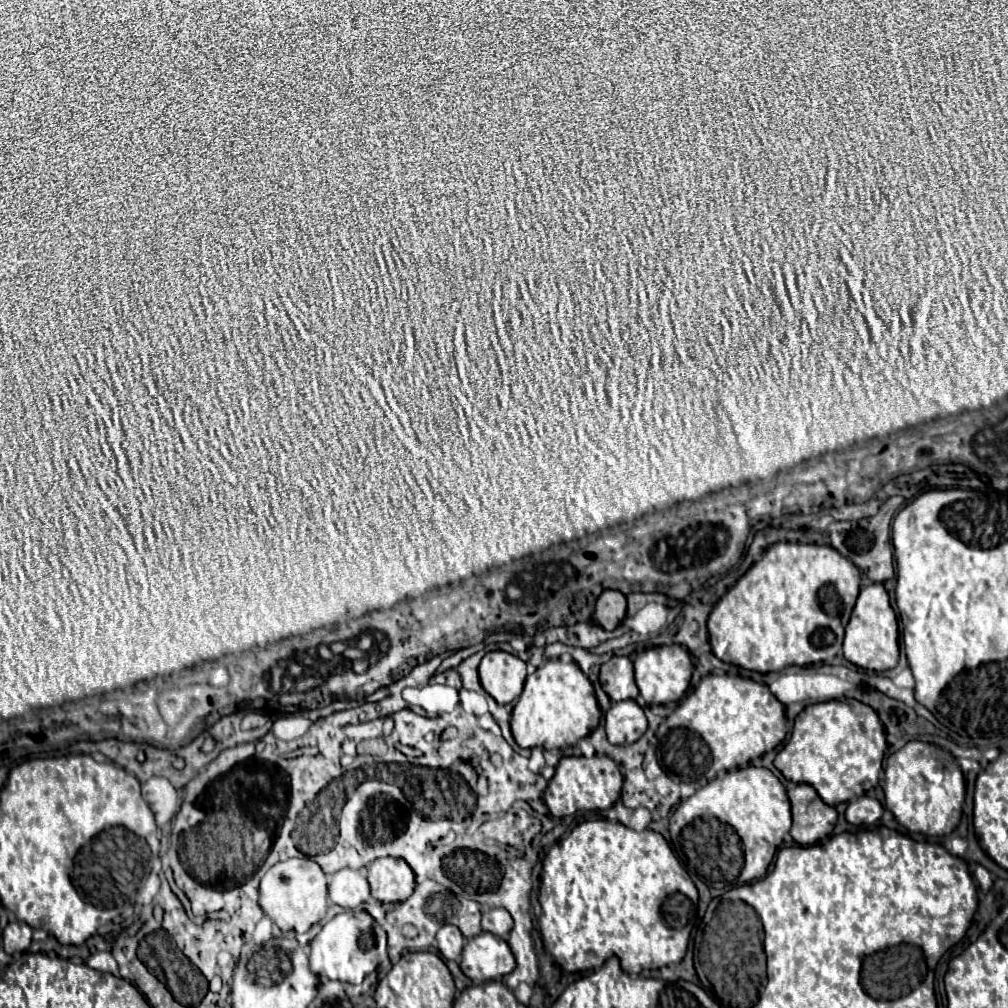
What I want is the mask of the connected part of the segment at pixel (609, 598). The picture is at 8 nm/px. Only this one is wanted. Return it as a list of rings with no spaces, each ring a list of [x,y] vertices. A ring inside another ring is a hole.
[[[607,589],[599,595],[597,607],[595,607],[595,621],[607,629],[613,631],[627,615],[627,599],[621,591]]]

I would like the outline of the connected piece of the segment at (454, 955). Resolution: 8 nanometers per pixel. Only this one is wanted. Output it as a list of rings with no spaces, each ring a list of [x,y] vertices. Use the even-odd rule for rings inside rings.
[[[443,925],[437,931],[437,947],[445,959],[459,961],[463,945],[465,945],[465,937],[455,925]]]

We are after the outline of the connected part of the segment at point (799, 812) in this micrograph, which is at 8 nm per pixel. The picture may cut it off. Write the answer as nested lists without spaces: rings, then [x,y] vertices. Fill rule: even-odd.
[[[795,785],[795,789],[788,790],[788,797],[793,813],[791,837],[799,845],[815,845],[833,833],[837,811],[823,803],[811,785]]]

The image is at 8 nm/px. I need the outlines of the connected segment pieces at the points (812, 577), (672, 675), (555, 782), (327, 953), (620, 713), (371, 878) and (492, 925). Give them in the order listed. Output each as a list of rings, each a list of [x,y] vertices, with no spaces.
[[[775,543],[713,607],[707,621],[713,653],[725,663],[757,673],[833,659],[841,651],[845,625],[859,591],[859,567],[837,549],[811,543]]]
[[[681,645],[649,647],[643,653],[639,653],[637,659],[635,659],[635,681],[637,681],[639,693],[641,693],[641,697],[645,699],[647,705],[651,705],[651,703],[661,705],[661,703],[679,701],[689,687],[691,671],[693,671],[691,655]]]
[[[563,757],[555,767],[555,775],[545,789],[545,805],[553,817],[573,815],[575,811],[609,809],[621,795],[623,777],[619,767],[609,757]]]
[[[351,909],[341,915],[335,915],[311,941],[309,967],[319,977],[329,977],[343,983],[361,985],[361,981],[377,969],[377,947],[373,933],[373,917],[367,911]]]
[[[635,701],[613,703],[605,713],[605,733],[609,743],[627,745],[635,743],[647,729],[647,719],[643,709]]]
[[[381,857],[369,865],[367,881],[371,895],[383,903],[405,901],[415,887],[415,875],[403,859]]]
[[[487,909],[483,913],[481,927],[483,927],[483,931],[489,931],[493,935],[503,937],[503,935],[507,935],[511,931],[513,919],[511,919],[509,911],[505,911],[505,909]]]

